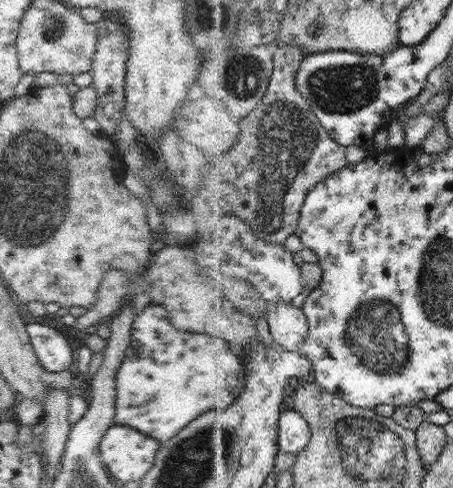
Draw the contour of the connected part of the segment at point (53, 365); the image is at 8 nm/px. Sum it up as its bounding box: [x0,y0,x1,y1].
[26,324,74,374]

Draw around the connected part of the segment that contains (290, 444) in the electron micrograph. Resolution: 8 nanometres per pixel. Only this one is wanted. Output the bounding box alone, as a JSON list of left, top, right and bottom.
[279,408,313,456]

